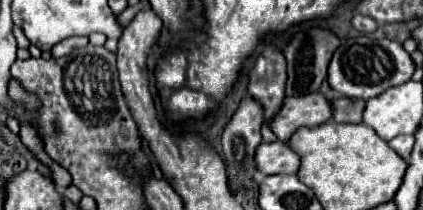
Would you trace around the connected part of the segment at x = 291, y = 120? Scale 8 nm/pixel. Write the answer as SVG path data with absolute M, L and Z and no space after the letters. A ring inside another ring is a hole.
M307 94L297 98L285 98L281 110L273 116L273 134L277 134L277 140L287 142L291 134L301 126L319 126L331 118L331 104L329 100L319 94Z

